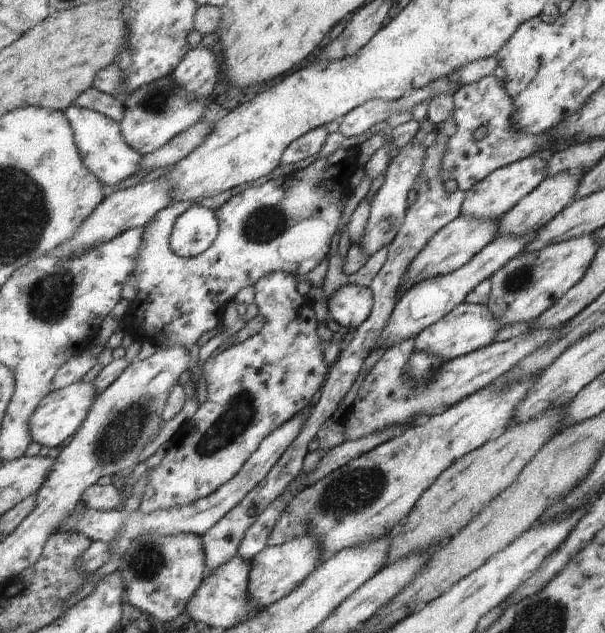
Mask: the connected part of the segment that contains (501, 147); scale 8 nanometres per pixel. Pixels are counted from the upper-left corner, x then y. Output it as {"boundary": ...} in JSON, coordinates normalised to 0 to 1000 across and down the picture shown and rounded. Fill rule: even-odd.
{"boundary":[[[818,118],[800,122],[790,130],[754,141],[749,156],[750,174],[745,185],[754,193],[755,209],[740,220],[740,237],[731,258],[731,284],[752,284],[757,289],[759,300],[775,302],[792,288],[798,288],[802,281],[807,281],[817,270],[881,246],[894,237],[917,242],[940,232],[939,224],[927,224],[926,216],[914,218],[906,210],[881,213],[863,205],[858,209],[851,205],[846,199],[848,155],[840,148],[831,125],[825,125]],[[800,199],[805,201],[803,212],[795,220],[788,220],[785,207],[792,207]]]}

